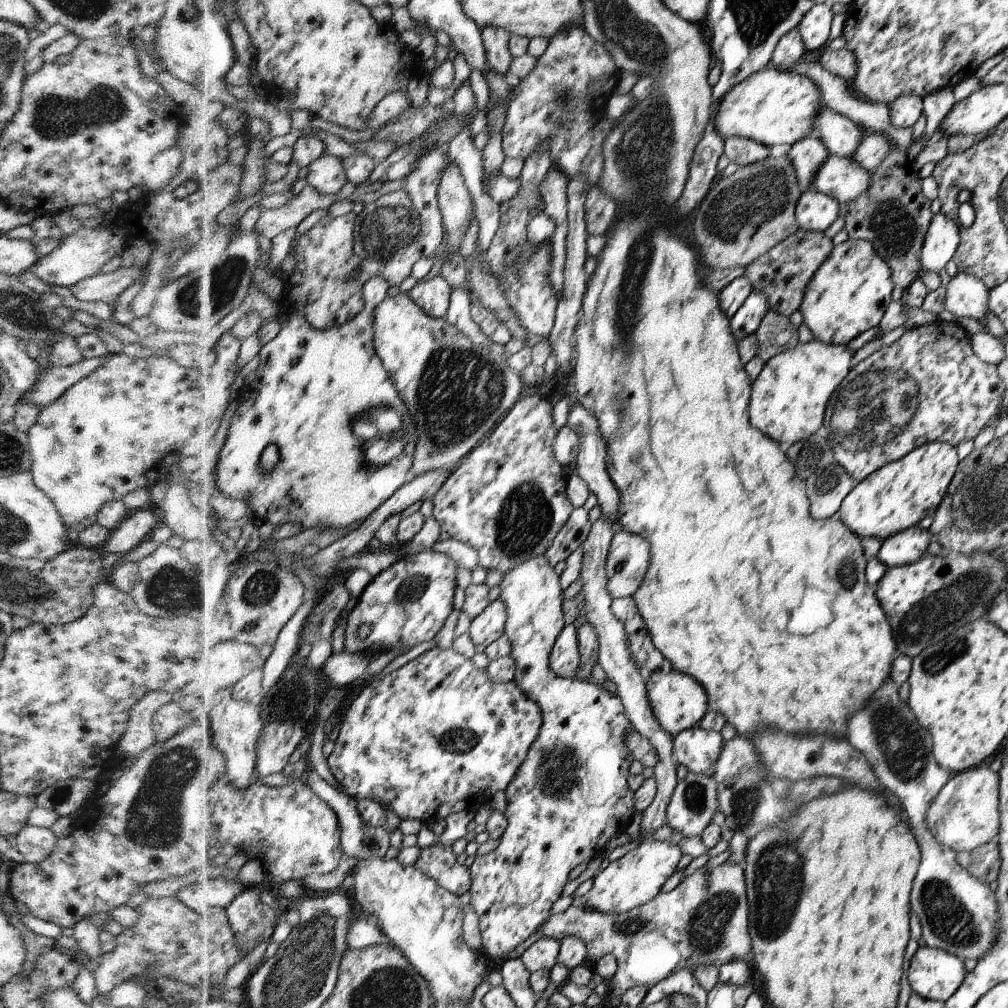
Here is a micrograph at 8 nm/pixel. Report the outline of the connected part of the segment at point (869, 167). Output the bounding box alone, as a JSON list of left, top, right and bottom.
[850,133,896,171]

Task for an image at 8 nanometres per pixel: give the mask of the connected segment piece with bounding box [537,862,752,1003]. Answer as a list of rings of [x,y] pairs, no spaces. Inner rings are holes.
[[[727,862],[722,863],[721,865],[712,868],[711,870],[706,870],[706,866],[703,866],[700,869],[697,869],[691,876],[687,878],[682,878],[680,884],[676,886],[672,891],[664,893],[660,891],[651,901],[646,902],[646,904],[640,905],[638,908],[629,910],[627,913],[614,913],[604,914],[600,911],[584,909],[583,907],[574,907],[571,906],[568,910],[565,910],[561,913],[556,913],[548,918],[547,922],[539,926],[537,930],[538,934],[541,934],[543,937],[553,938],[554,940],[560,941],[566,937],[578,937],[586,945],[588,956],[592,957],[596,962],[606,956],[606,954],[614,954],[617,960],[617,971],[616,974],[610,979],[608,986],[611,991],[610,1002],[619,1003],[620,996],[627,992],[628,989],[631,989],[636,985],[644,985],[648,988],[658,984],[660,981],[663,981],[664,978],[670,976],[670,974],[676,972],[677,970],[688,967],[692,970],[700,965],[714,965],[720,968],[720,966],[727,964],[731,960],[743,960],[744,962],[749,962],[751,958],[751,938],[749,935],[749,908],[748,908],[746,887],[745,887],[745,878],[743,873],[743,866],[740,864],[727,864]]]

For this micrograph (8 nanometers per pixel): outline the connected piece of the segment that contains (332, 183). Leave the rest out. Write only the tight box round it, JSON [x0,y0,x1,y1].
[308,153,348,195]

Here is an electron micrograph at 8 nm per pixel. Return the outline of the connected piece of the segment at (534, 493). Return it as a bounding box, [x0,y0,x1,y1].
[433,394,575,573]

